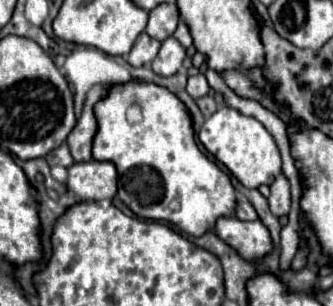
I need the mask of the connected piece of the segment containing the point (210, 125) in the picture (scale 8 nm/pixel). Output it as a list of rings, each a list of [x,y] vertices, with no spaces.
[[[219,107],[201,127],[199,141],[205,149],[217,157],[245,187],[255,189],[259,185],[271,185],[281,173],[281,155],[273,135],[255,117],[243,115],[233,107]]]

